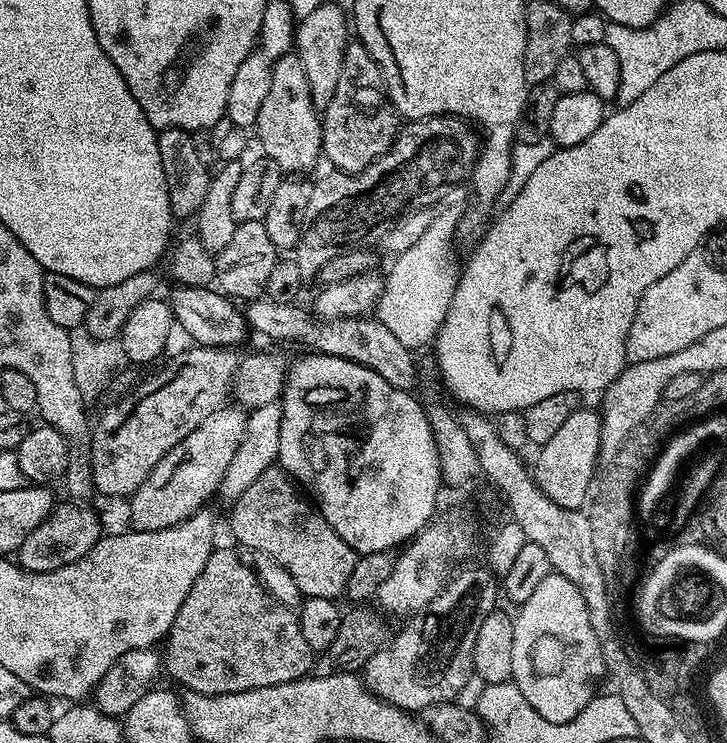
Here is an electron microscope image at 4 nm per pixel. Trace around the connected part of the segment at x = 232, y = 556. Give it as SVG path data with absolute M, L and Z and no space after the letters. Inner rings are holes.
M220 547L213 550L206 566L202 566L202 574L194 578L194 586L190 586L190 594L186 594L186 602L182 602L182 610L178 610L163 645L163 671L168 671L178 683L185 684L183 687L187 691L213 696L258 690L262 686L294 682L313 671L314 653L306 638L302 638L299 615L272 597L260 584L252 565L236 552Z

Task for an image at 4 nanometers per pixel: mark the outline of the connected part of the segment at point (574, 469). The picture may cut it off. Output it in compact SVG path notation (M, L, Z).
M582 406L570 414L570 418L566 418L550 442L539 445L537 452L540 453L536 456L536 468L534 464L534 479L542 494L563 508L583 509L589 503L594 488L594 477L598 472L596 459L602 456L599 411L595 407Z

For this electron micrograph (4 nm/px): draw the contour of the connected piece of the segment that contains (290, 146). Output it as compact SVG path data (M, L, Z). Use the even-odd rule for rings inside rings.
M295 51L286 53L282 58L278 58L272 67L272 73L270 74L270 90L266 94L266 99L262 102L262 110L258 110L258 118L254 125L254 133L260 139L260 144L264 147L263 155L267 159L274 161L280 168L281 173L284 174L308 174L308 171L315 166L316 163L321 163L322 160L322 116L317 108L312 105L312 99L310 98L310 82L306 82L306 70L302 67L302 58L298 58Z

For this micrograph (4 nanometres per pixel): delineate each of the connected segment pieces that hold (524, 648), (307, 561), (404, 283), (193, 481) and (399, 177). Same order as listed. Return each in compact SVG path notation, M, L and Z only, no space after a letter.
M551 571L534 589L534 594L519 605L512 625L514 626L514 666L511 683L518 686L522 698L546 718L546 722L570 722L597 695L600 679L605 679L602 646L594 626L590 626L590 614L586 610L586 598L578 594L578 586L570 578Z
M267 468L258 479L250 482L250 490L242 493L231 508L232 536L241 544L239 547L261 551L274 558L297 583L304 598L313 596L336 600L347 593L358 554L342 542L342 538L338 538L326 518L322 518L319 511L301 495L283 468Z
M452 212L435 213L431 224L410 249L399 253L384 278L383 293L374 309L375 317L407 348L418 350L435 339L456 292L458 274L452 266L454 236L460 228Z
M225 406L210 414L210 418L205 418L198 430L186 434L186 438L182 438L182 442L178 442L178 446L167 452L158 466L154 466L146 482L142 482L130 497L129 504L132 505L128 508L128 516L132 519L131 527L138 532L166 530L205 507L208 499L220 489L226 466L230 466L234 450L244 437L247 421L245 409Z
M431 116L424 120L407 121L397 132L391 150L360 172L328 170L320 181L317 179L313 183L310 209L302 218L300 227L300 244L305 248L304 253L298 256L298 271L305 284L314 282L319 277L322 265L336 253L363 245L367 241L364 239L379 224L384 226L410 212L431 209L431 204L438 203L451 188L458 187L463 180L465 183L472 175L472 165L476 162L481 143L477 129L469 121L458 116Z

